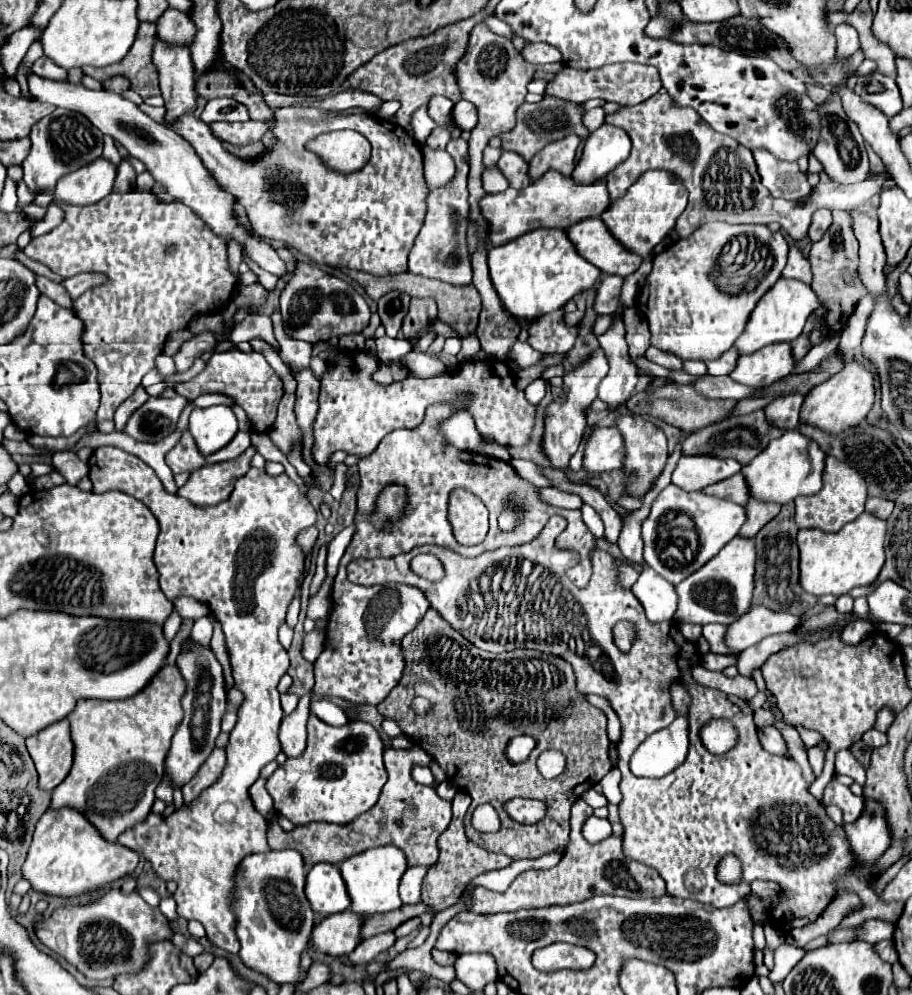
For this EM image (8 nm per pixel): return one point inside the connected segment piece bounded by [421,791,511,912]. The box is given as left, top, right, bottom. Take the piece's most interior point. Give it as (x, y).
(461, 860)

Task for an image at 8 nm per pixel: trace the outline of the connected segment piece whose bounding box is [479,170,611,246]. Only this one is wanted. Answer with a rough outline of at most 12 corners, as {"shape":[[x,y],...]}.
{"shape":[[557,170],[479,200],[493,246],[569,228],[611,204],[605,180]]}

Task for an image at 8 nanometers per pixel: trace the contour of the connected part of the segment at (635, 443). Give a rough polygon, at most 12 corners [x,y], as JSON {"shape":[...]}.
{"shape":[[623,416],[629,492],[651,490],[669,458],[661,428]]}

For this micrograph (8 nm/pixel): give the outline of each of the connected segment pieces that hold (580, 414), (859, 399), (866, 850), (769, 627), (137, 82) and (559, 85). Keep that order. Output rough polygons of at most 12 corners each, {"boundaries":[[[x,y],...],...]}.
{"boundaries":[[[603,348],[563,376],[545,412],[543,450],[563,468],[577,452],[585,408],[609,362]],[[851,360],[813,386],[801,422],[839,434],[875,402],[875,374]],[[883,804],[843,824],[861,868],[873,866],[891,846]],[[753,606],[729,626],[727,646],[745,650],[795,632],[801,616]],[[141,22],[137,40],[121,62],[85,66],[99,82],[127,76],[141,98],[159,94],[151,60],[155,24]],[[565,66],[545,92],[635,106],[657,94],[655,66]]]}

